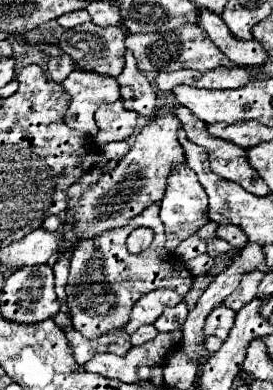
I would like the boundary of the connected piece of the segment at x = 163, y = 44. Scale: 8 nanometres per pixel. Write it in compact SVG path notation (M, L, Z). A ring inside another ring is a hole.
M185 25L171 33L127 35L125 47L135 53L139 71L161 73L161 71L177 71L177 69L197 69L197 71L205 73L205 71L213 71L219 67L225 67L225 69L237 67L211 43L211 39L207 39L207 33L199 25Z

